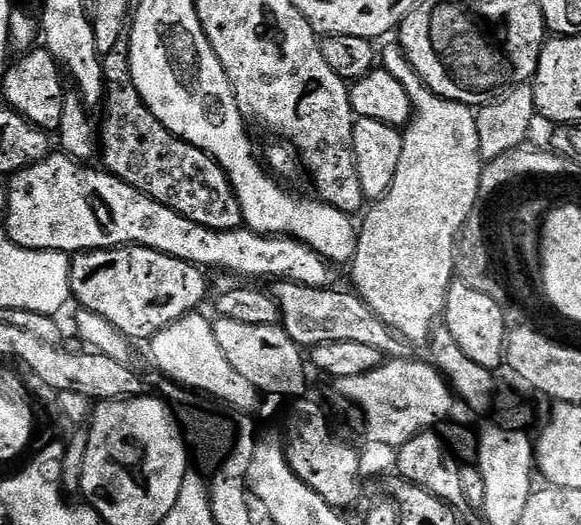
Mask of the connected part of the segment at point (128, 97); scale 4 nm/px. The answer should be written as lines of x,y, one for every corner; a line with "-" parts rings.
112,53
102,56
103,61
103,135
101,131
101,157
102,166
111,174
116,175
121,181
125,181
133,189
145,193
153,201
165,205
176,211
189,221
201,225
205,229
214,231
237,231
243,227
243,218
239,203
231,192
231,183
222,169
216,165
214,159
210,159
201,149
189,145
184,139
178,139
161,121
149,113
149,109
143,104
143,98
137,93
131,76
131,64
127,61
126,54

